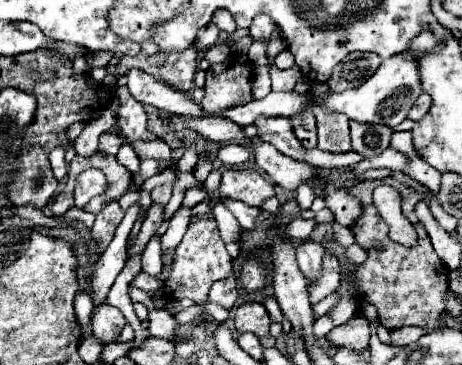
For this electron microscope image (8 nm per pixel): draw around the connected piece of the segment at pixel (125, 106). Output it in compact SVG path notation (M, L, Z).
M118 87L116 89L116 97L120 101L120 129L124 133L124 137L128 137L128 141L136 141L136 139L156 139L154 133L150 133L146 129L146 111L142 107L142 103L138 103L128 87Z

